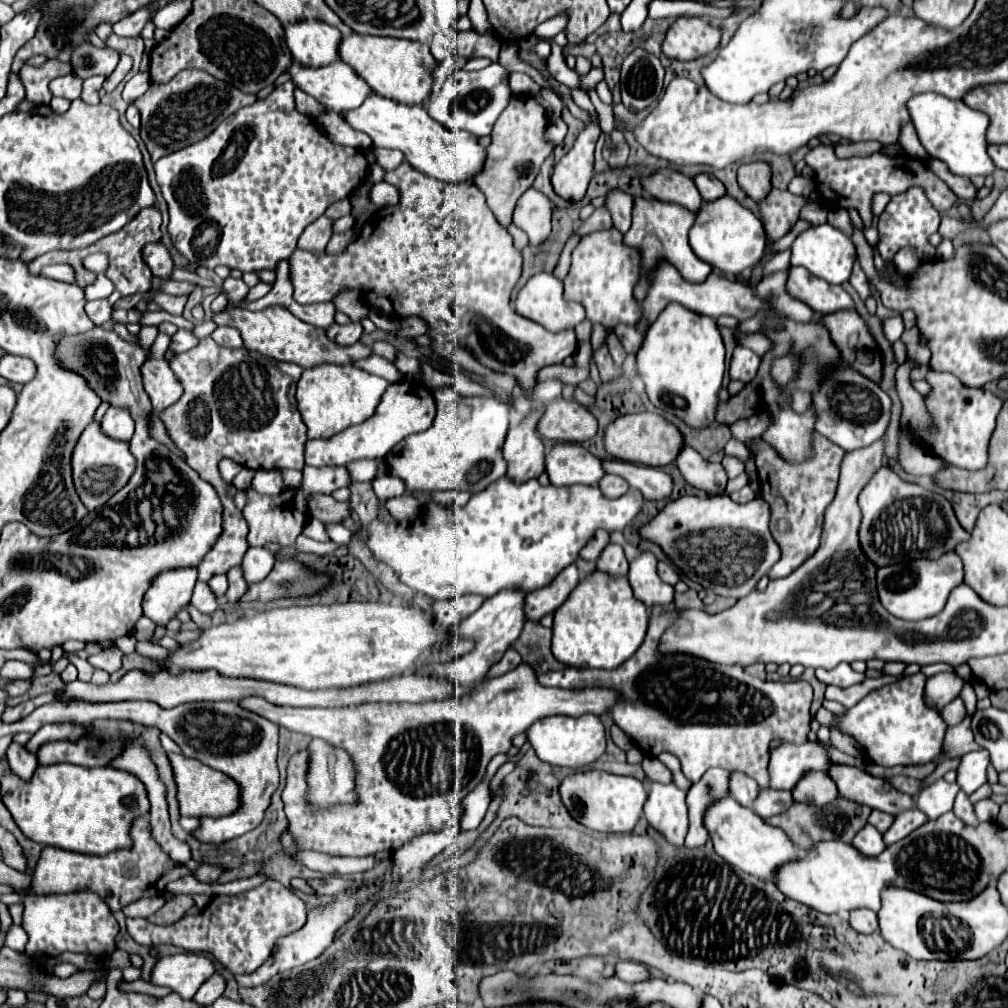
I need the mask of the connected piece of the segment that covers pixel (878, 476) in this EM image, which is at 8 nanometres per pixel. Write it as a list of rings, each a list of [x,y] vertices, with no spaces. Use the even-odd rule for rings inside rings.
[[[887,465],[875,473],[875,477],[865,485],[859,495],[861,507],[861,527],[859,527],[859,545],[865,557],[875,567],[895,565],[907,557],[913,559],[939,559],[941,555],[955,551],[963,541],[971,539],[971,533],[965,531],[951,507],[951,501],[941,493],[927,491],[915,483],[903,481]],[[919,511],[919,517],[915,517]],[[903,545],[903,559],[901,559]]]

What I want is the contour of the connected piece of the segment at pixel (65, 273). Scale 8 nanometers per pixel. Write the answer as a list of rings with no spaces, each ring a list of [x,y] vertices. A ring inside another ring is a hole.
[[[49,265],[49,267],[43,267],[41,275],[49,277],[49,279],[55,279],[55,281],[75,283],[75,273],[73,273],[73,267],[69,267],[69,265]]]

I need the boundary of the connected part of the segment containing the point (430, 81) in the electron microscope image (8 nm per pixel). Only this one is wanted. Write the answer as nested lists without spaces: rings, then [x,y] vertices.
[[[353,35],[343,37],[339,45],[339,53],[343,53],[343,61],[349,63],[355,73],[371,85],[371,89],[387,99],[393,99],[403,105],[427,105],[435,93],[437,83],[433,77],[439,61],[431,55],[427,43],[407,41],[407,39],[391,39],[391,37],[369,37],[369,35]]]

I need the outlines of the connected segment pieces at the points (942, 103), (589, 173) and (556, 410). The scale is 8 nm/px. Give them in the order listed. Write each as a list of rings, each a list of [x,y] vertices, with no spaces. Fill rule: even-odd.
[[[923,93],[919,97],[913,97],[907,105],[911,109],[911,119],[921,145],[931,157],[945,161],[953,175],[971,179],[975,175],[991,177],[995,173],[995,165],[987,153],[985,135],[989,127],[989,117],[985,113],[967,107],[963,101],[951,101],[937,93]]]
[[[573,89],[573,101],[589,113],[591,121],[579,133],[579,137],[575,139],[575,145],[569,149],[569,153],[553,167],[553,175],[551,175],[553,189],[559,197],[563,197],[567,201],[583,199],[587,185],[593,177],[593,151],[595,151],[595,143],[601,135],[599,115],[597,115],[589,95],[579,89]]]
[[[555,399],[539,421],[539,433],[545,439],[583,443],[597,433],[597,419],[581,405]]]

